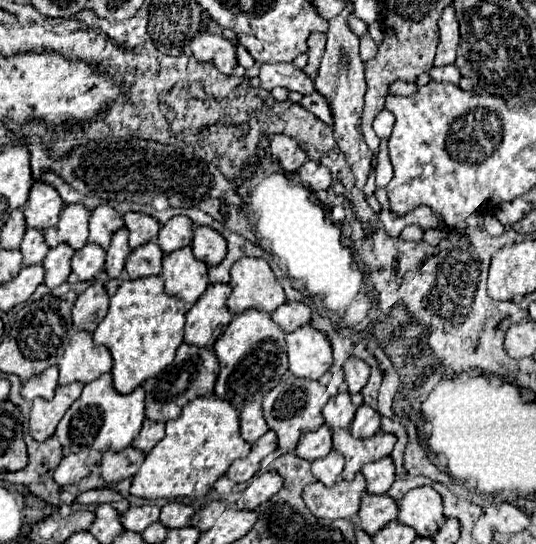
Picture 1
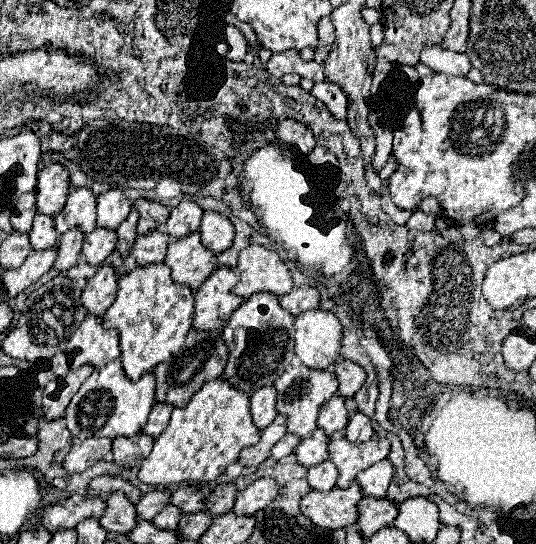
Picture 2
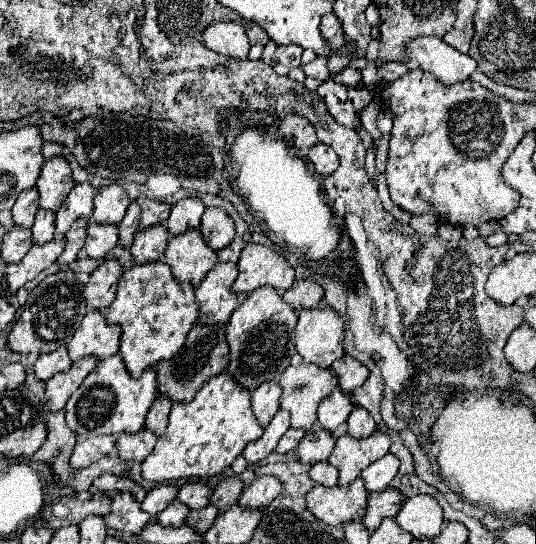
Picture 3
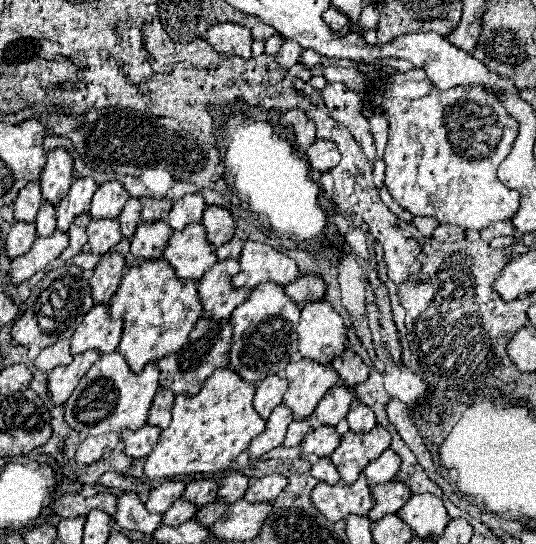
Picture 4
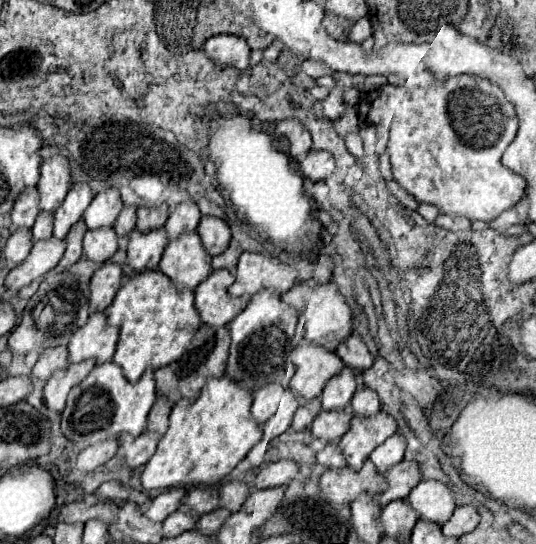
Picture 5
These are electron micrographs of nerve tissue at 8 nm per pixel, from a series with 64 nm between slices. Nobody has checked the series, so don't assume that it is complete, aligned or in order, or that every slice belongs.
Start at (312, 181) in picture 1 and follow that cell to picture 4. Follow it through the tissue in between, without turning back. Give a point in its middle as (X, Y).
(322, 155)

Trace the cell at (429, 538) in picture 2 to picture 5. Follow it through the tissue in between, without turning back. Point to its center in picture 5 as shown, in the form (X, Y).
(434, 499)

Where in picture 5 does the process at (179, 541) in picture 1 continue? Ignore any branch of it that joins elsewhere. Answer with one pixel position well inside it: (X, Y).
(210, 524)

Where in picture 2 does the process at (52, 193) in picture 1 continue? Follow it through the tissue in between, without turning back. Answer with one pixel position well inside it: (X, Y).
(53, 180)

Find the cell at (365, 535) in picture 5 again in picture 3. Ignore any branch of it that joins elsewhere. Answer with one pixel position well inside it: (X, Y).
(358, 538)

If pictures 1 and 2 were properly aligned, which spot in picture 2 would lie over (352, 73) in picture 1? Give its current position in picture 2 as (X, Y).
(359, 63)

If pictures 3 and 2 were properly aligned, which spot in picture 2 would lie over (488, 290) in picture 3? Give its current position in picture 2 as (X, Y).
(488, 290)

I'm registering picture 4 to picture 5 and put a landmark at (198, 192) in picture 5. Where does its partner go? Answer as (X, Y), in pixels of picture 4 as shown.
(203, 180)

